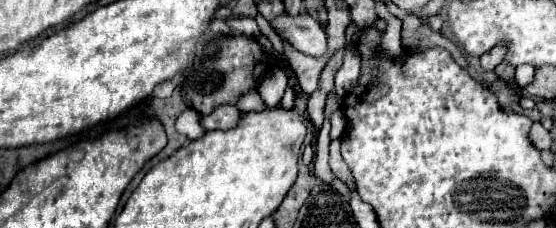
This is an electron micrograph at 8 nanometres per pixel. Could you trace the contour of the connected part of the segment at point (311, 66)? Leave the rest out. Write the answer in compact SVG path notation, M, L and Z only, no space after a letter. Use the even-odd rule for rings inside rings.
M282 39L284 45L284 55L288 59L288 65L292 67L292 71L298 75L300 81L300 89L308 95L312 95L318 87L320 87L320 73L326 65L326 57L314 59L314 57L306 57L300 51L296 51L286 39Z

